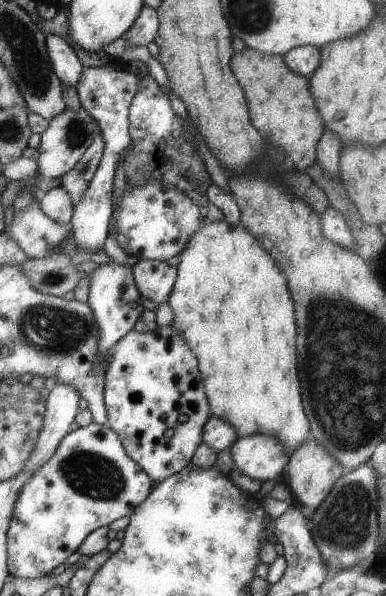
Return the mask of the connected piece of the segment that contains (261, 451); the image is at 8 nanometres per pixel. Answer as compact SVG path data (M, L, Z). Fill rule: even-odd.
M261 434L238 438L229 453L233 467L241 475L260 483L275 480L289 459L273 438Z

